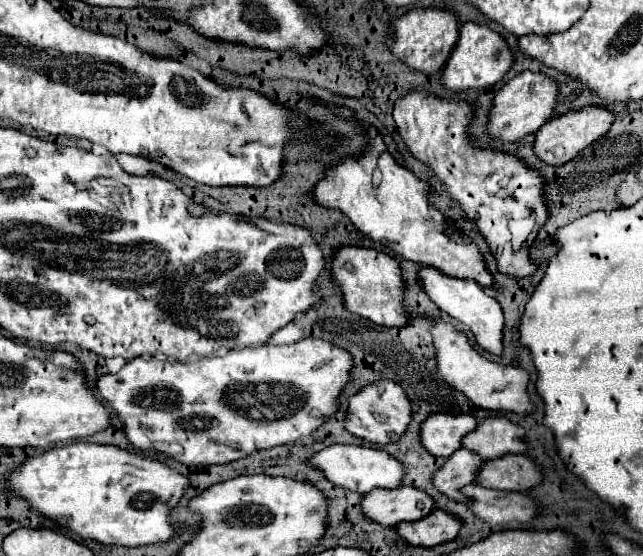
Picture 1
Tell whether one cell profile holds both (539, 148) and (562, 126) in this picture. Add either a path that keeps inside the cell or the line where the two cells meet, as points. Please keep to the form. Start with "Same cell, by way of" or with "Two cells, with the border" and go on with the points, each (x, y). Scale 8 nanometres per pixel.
Same cell, by way of (554, 124)

